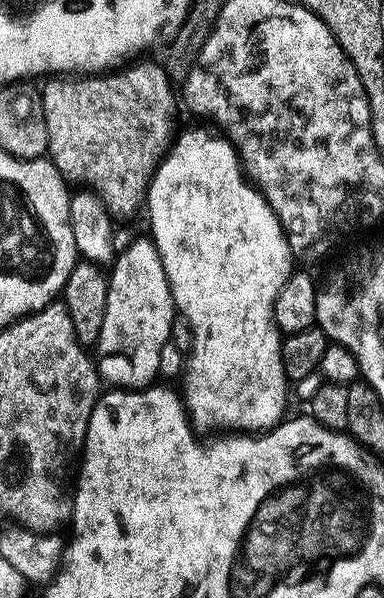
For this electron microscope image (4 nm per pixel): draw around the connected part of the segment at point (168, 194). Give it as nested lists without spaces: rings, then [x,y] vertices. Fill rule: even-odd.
[[[187,130],[180,138],[178,135],[172,141],[163,161],[160,162],[154,176],[151,177],[151,183],[147,185],[145,211],[147,210],[147,218],[151,221],[149,238],[154,242],[159,258],[163,262],[165,276],[169,280],[169,288],[175,301],[175,309],[181,315],[182,321],[184,318],[188,328],[191,329],[191,354],[189,350],[189,357],[186,359],[185,369],[181,375],[181,383],[183,382],[181,397],[192,427],[199,432],[202,430],[266,432],[279,425],[284,417],[283,409],[287,406],[289,383],[285,376],[285,368],[281,364],[283,343],[280,332],[275,327],[273,308],[277,300],[277,292],[281,292],[281,288],[285,288],[285,280],[289,280],[289,276],[293,273],[293,265],[291,266],[293,251],[287,242],[287,237],[283,234],[279,218],[273,212],[273,208],[245,177],[244,167],[239,161],[234,145],[226,137],[220,136],[218,133],[215,134],[210,134],[207,130]]]

